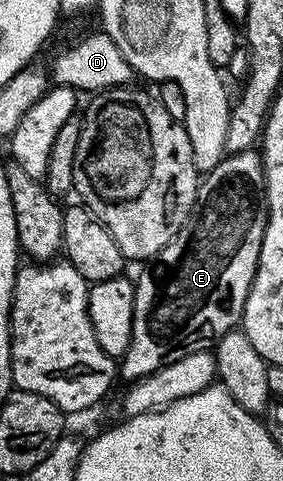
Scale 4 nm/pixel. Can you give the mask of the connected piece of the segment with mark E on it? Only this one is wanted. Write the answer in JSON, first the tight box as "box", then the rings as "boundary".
{"box":[120,151,266,382],"boundary":[[[257,151],[231,152],[222,157],[221,162],[208,173],[201,177],[198,186],[198,197],[194,199],[194,211],[186,219],[186,225],[178,231],[176,238],[161,252],[153,257],[152,263],[143,270],[139,276],[136,276],[134,286],[134,317],[132,318],[132,342],[128,346],[126,355],[120,360],[120,376],[126,379],[126,382],[133,382],[142,379],[142,377],[184,358],[188,354],[205,352],[213,349],[218,340],[224,334],[235,331],[242,323],[242,311],[246,305],[246,299],[250,293],[250,283],[254,280],[254,275],[258,269],[258,255],[260,246],[264,238],[266,229],[266,194],[264,191],[264,177],[262,174],[262,158]]]}

